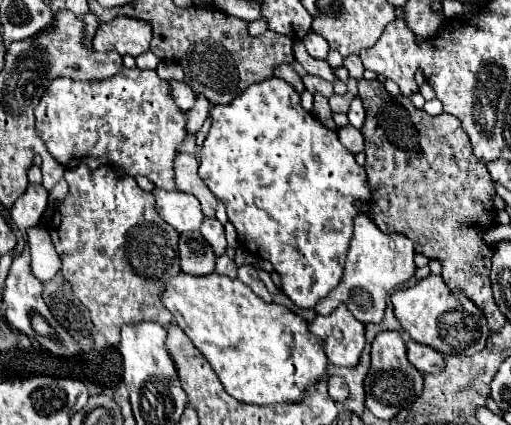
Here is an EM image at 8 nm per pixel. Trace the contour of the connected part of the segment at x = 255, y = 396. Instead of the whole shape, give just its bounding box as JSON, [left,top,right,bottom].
[163,272,327,406]

